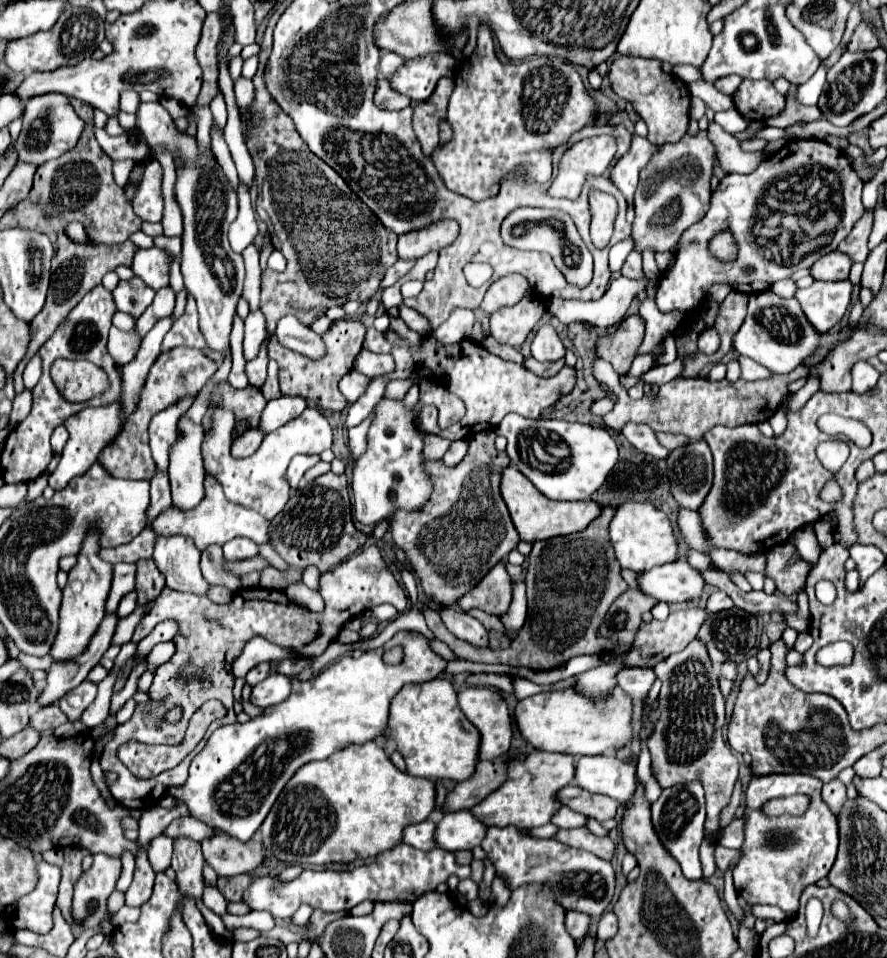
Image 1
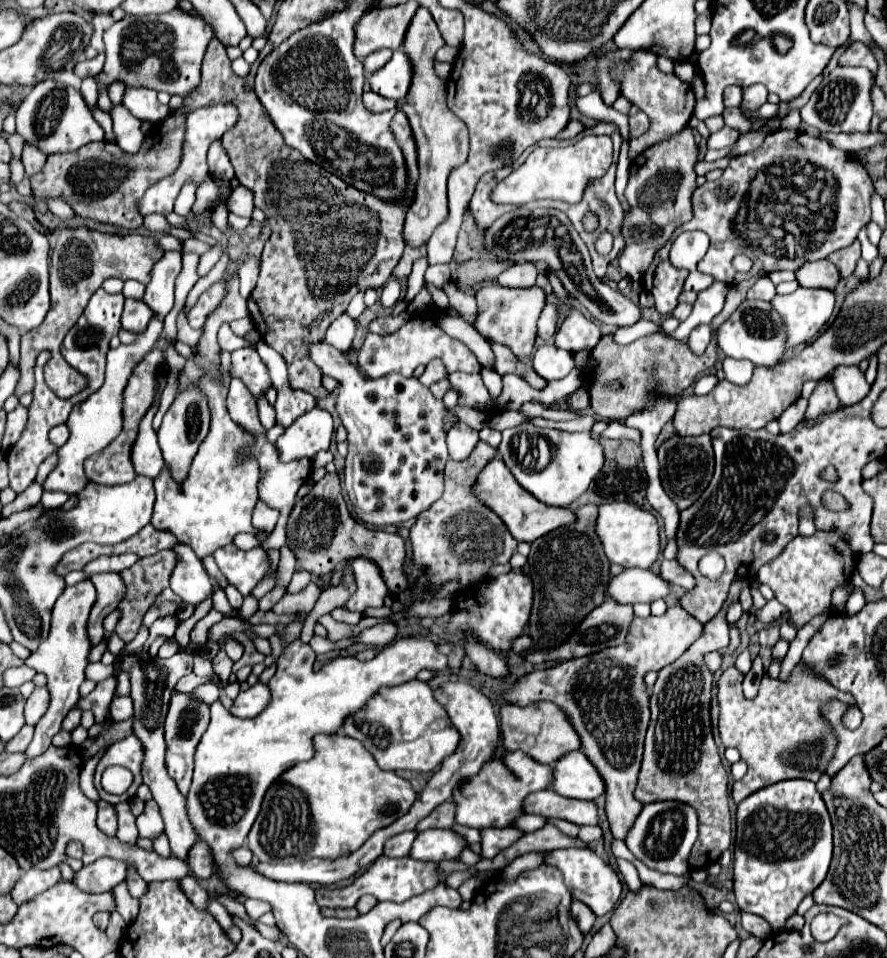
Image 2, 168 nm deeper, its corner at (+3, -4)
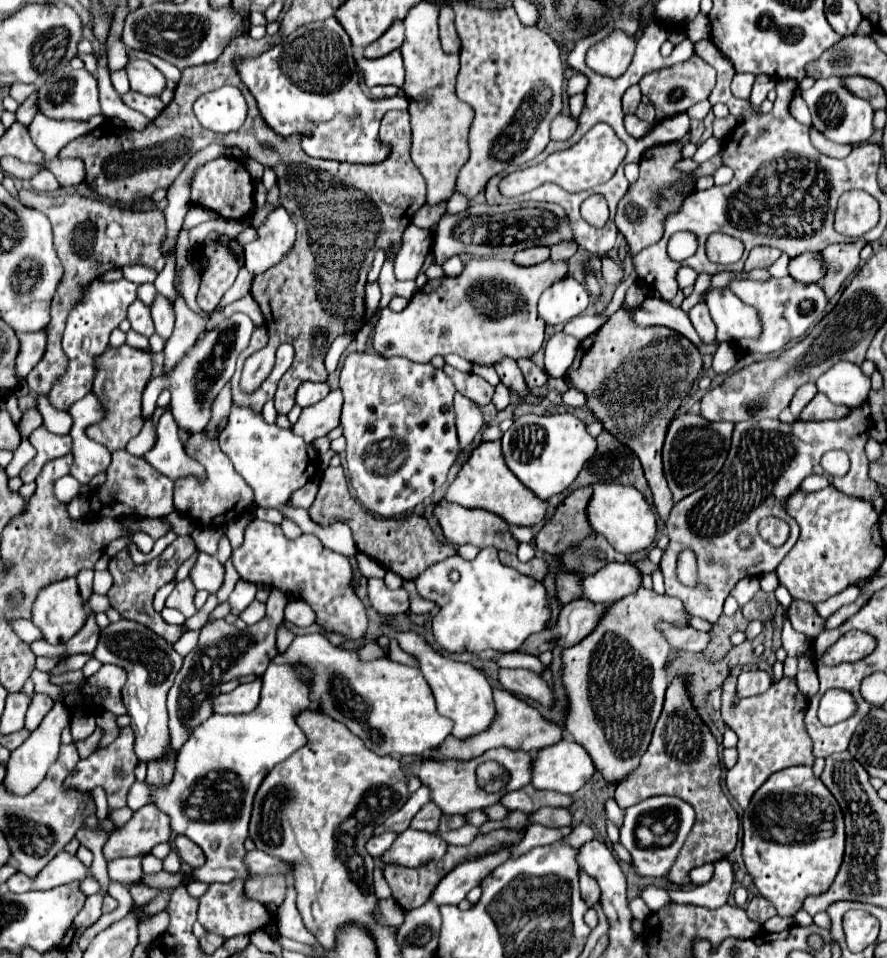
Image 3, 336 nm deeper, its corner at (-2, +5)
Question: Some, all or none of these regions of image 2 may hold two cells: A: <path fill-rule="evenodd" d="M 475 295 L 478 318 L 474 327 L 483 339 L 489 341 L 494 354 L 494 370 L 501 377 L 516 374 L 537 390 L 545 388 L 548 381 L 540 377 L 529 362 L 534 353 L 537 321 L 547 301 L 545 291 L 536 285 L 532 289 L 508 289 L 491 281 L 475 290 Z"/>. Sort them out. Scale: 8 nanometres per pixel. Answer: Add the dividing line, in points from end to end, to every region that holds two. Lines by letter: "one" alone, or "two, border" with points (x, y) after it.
A: two, border (489, 341), (492, 340), (506, 345), (518, 357), (528, 362)

